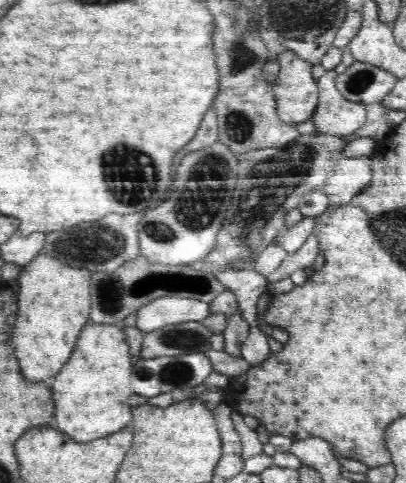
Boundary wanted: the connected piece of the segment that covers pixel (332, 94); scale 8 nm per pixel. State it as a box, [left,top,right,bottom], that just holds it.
[312,70,367,136]

